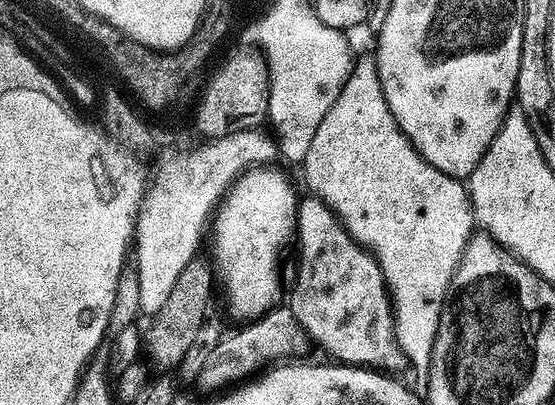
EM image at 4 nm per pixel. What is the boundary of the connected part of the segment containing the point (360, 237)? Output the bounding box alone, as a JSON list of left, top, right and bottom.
[303,55,475,373]

